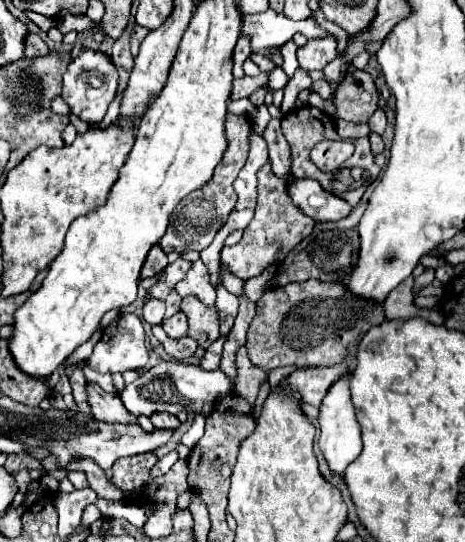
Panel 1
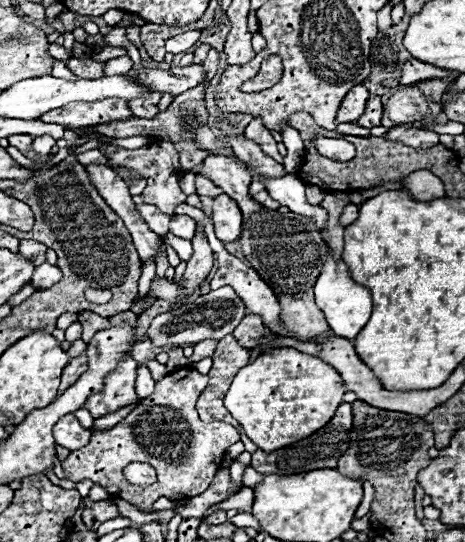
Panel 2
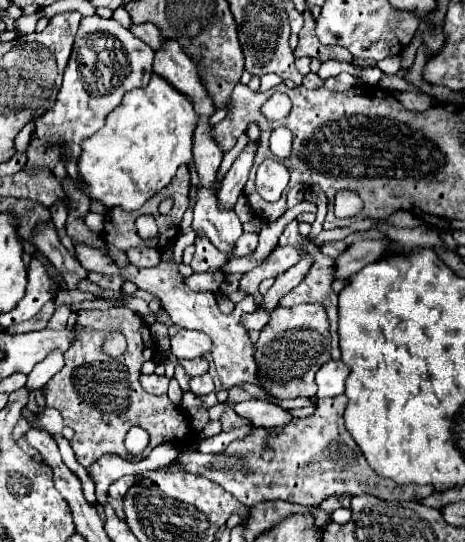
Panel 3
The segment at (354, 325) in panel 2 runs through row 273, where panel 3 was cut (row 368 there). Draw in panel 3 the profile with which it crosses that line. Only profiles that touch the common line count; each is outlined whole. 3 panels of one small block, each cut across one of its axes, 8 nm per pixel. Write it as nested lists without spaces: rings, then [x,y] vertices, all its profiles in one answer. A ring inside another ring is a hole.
[[[326,362],[318,374],[316,374],[316,384],[318,384],[318,394],[316,398],[330,398],[344,394],[344,382],[348,378],[350,370],[342,362]]]

